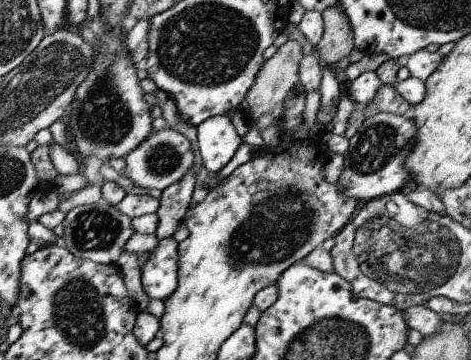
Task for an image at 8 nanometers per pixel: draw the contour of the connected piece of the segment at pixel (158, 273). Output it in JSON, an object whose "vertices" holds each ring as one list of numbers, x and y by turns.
{"vertices":[[169,237,151,245,150,257,141,267,141,284,150,299,164,302,178,285,178,242]]}

